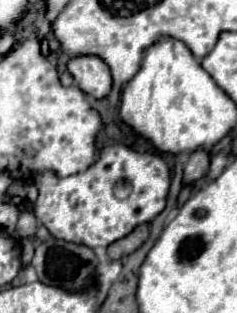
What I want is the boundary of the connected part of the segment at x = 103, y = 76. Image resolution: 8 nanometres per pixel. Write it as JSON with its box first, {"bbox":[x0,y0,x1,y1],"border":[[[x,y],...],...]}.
{"bbox":[66,55,112,99],"border":[[[98,55],[70,57],[66,69],[72,73],[78,87],[96,99],[104,99],[112,89],[110,67]]]}

